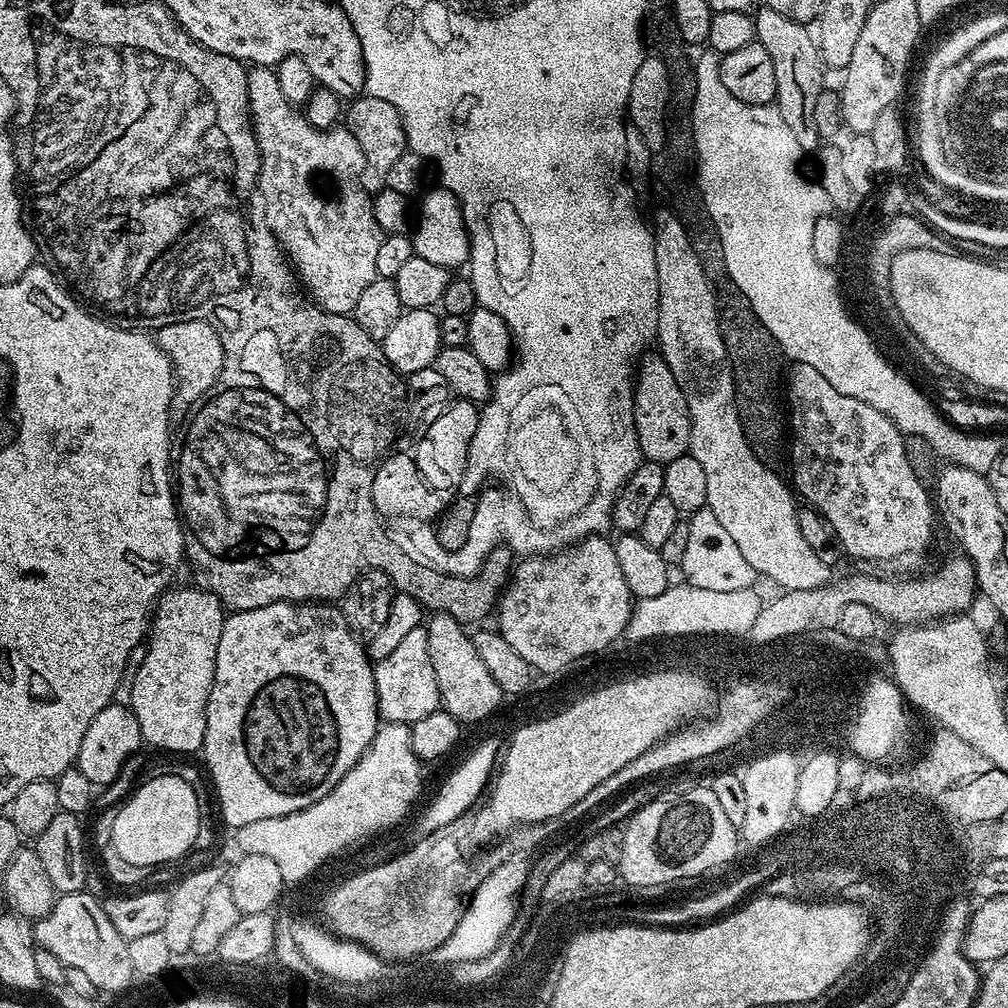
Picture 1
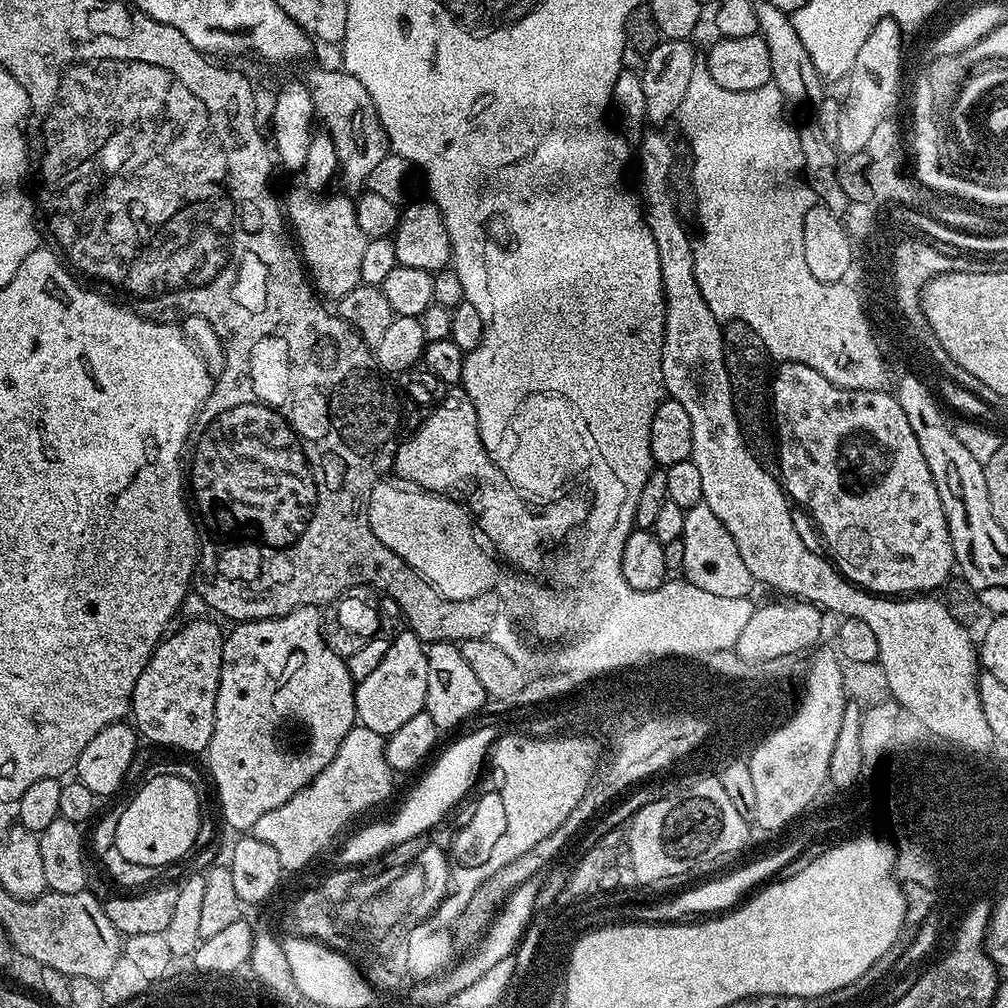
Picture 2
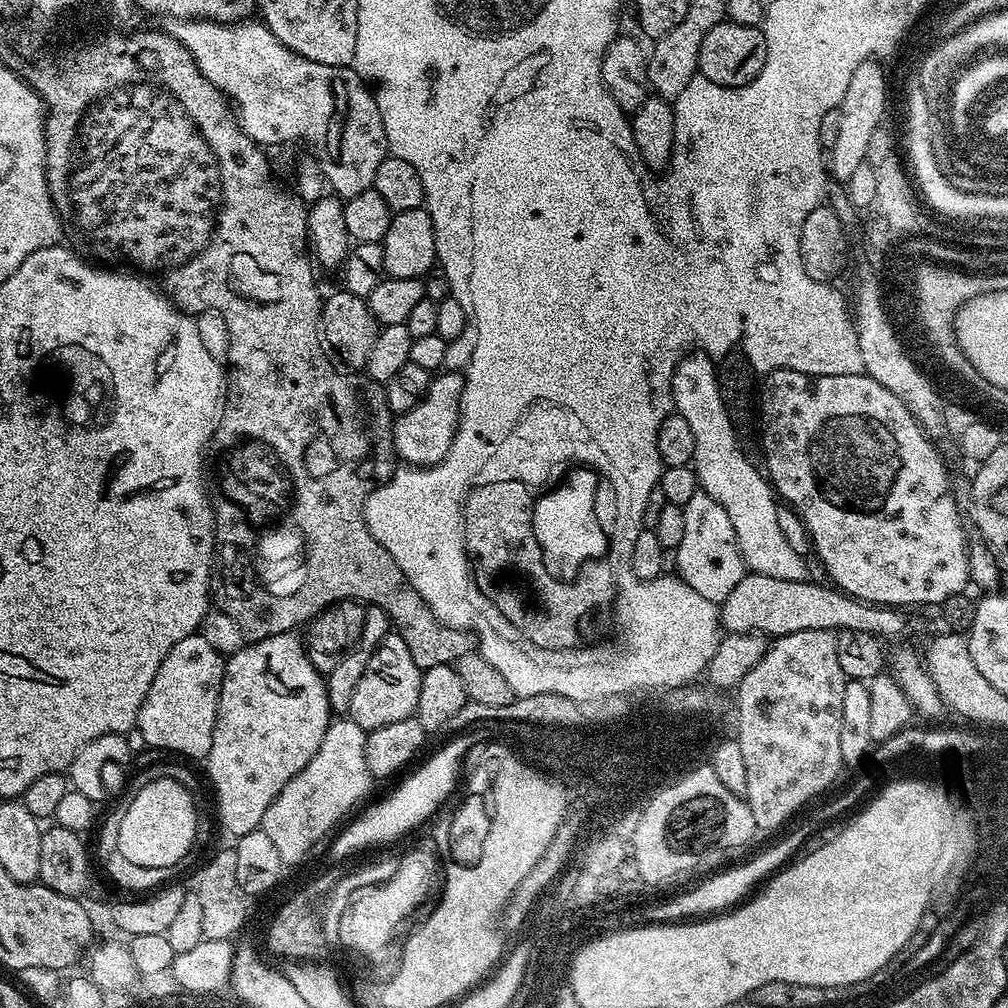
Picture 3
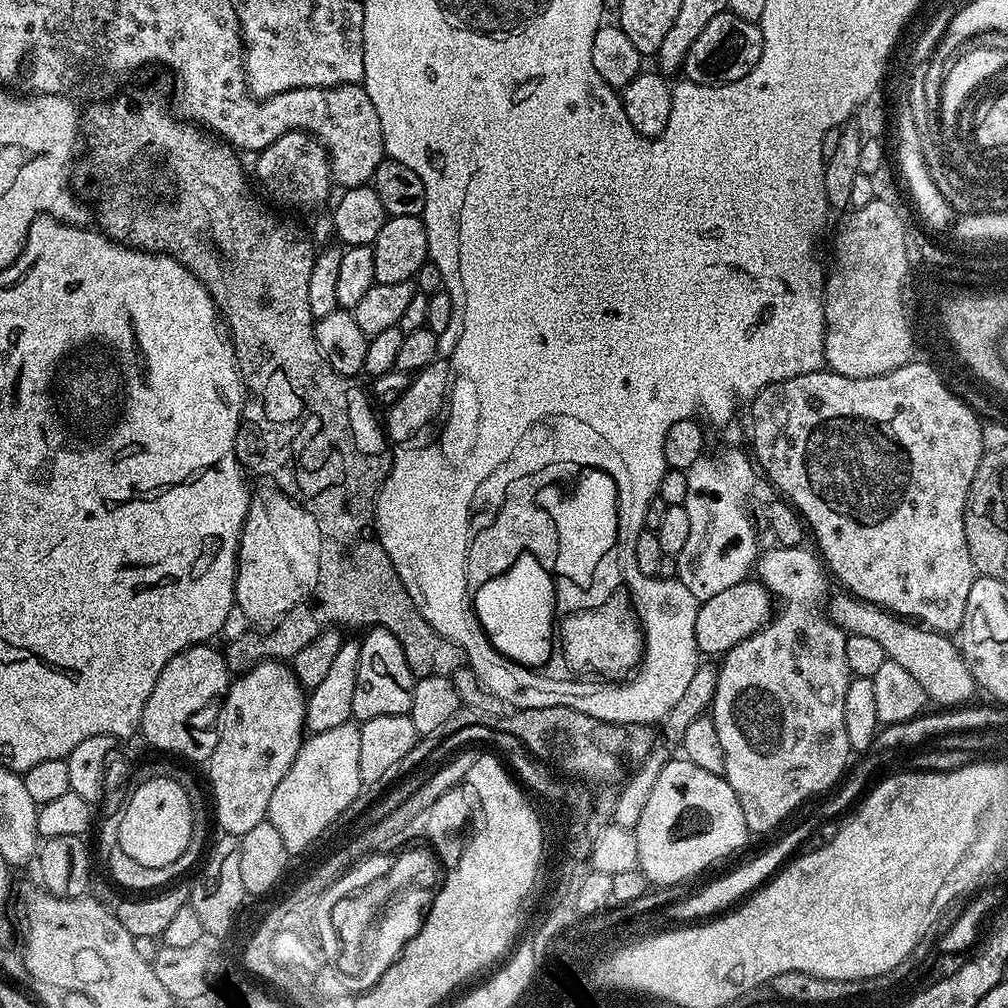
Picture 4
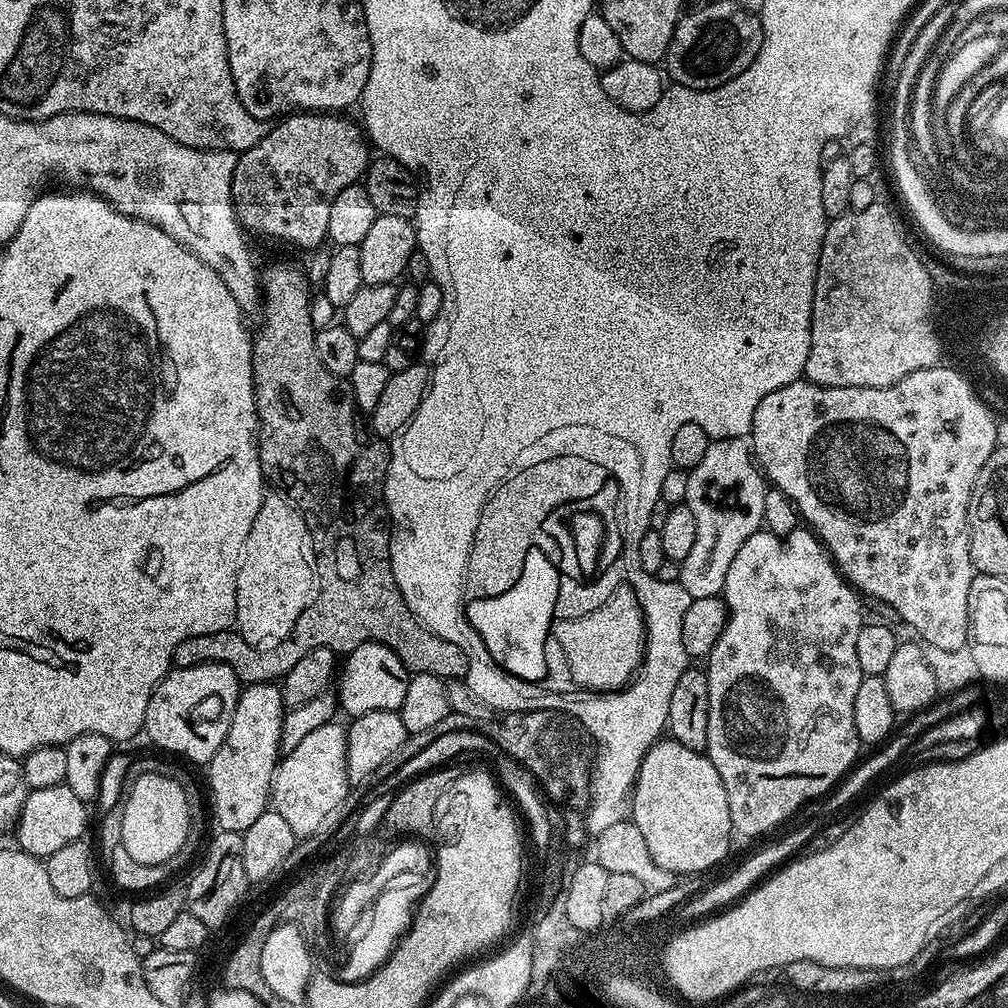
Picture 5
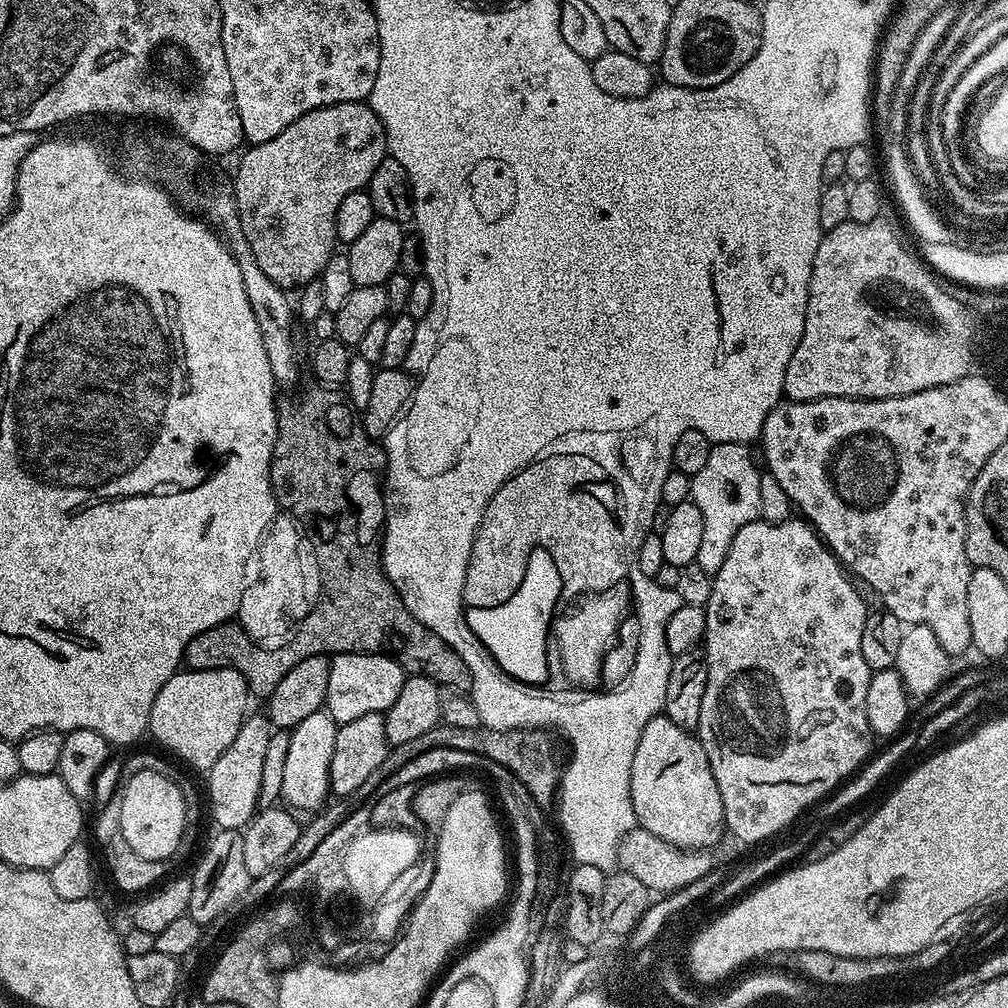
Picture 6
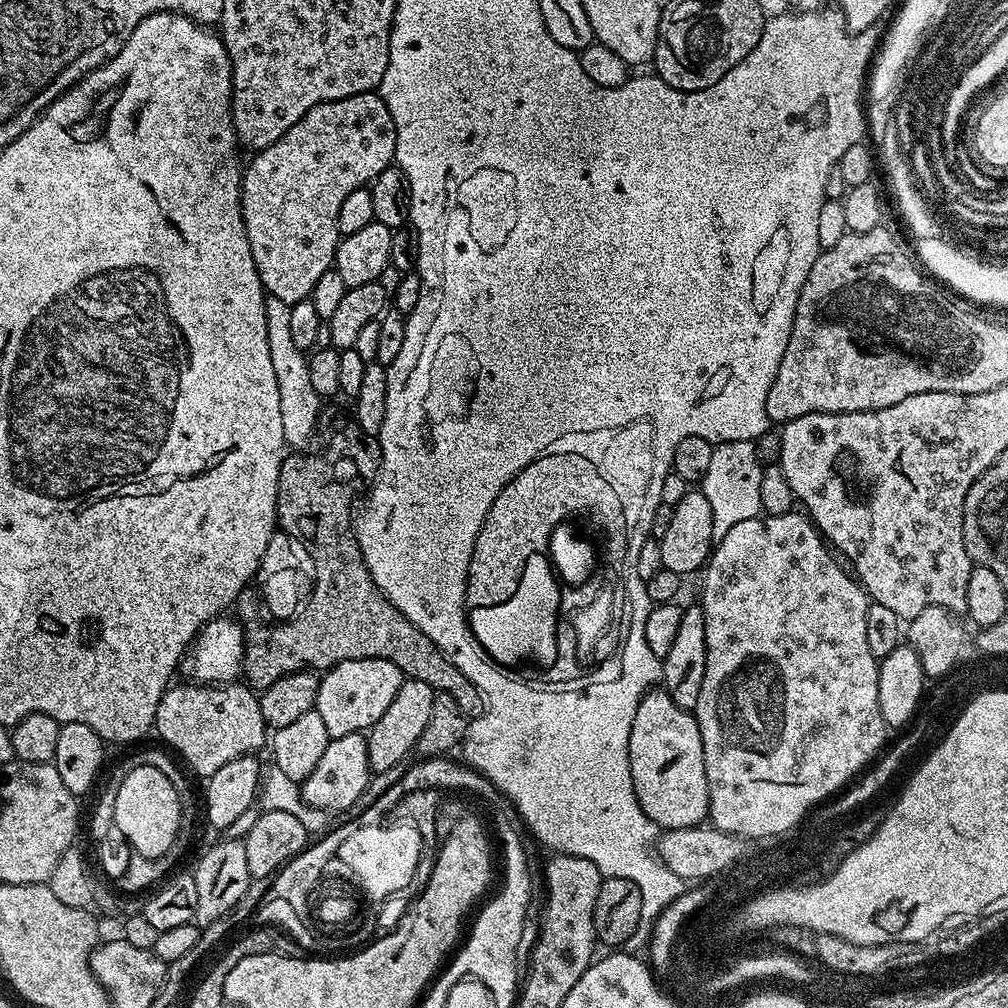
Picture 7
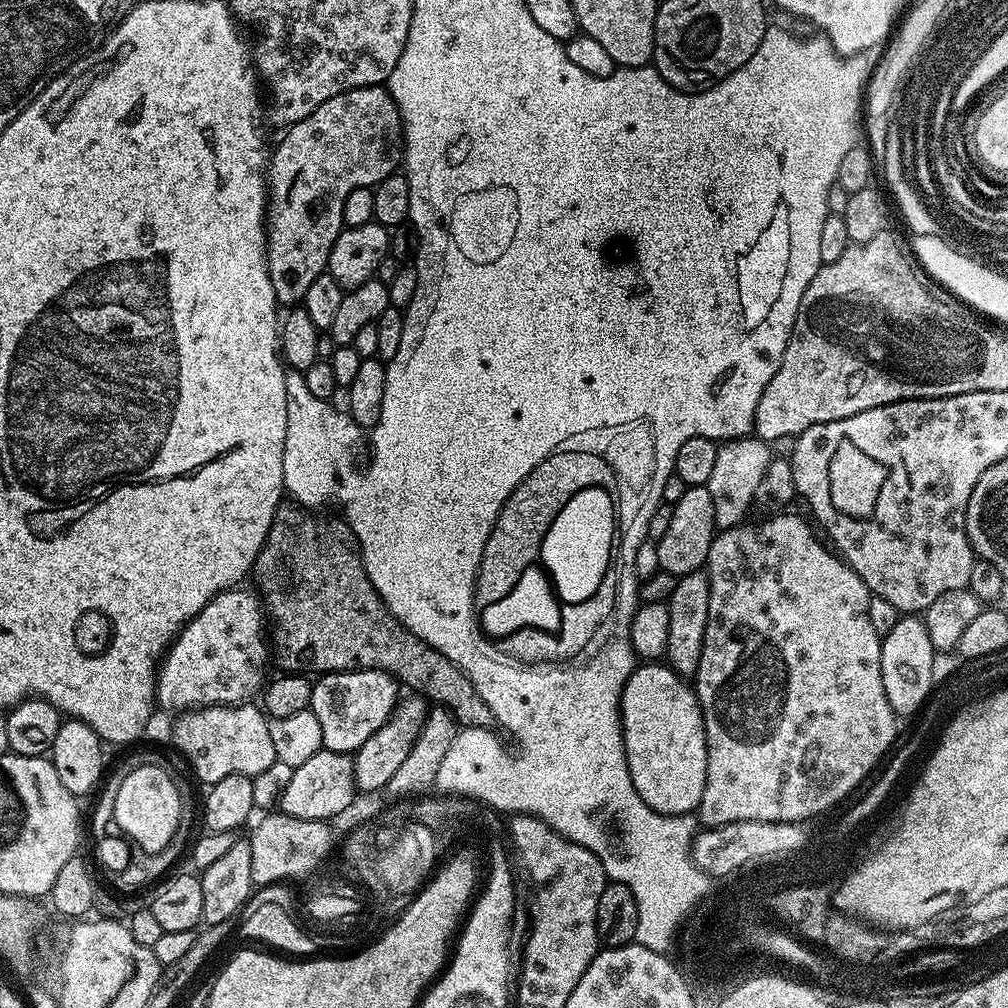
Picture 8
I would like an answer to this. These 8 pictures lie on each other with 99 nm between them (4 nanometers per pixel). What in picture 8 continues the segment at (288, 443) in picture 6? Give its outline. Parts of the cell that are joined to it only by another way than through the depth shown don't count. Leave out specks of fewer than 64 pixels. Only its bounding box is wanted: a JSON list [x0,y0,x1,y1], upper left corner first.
[250,502,494,730]

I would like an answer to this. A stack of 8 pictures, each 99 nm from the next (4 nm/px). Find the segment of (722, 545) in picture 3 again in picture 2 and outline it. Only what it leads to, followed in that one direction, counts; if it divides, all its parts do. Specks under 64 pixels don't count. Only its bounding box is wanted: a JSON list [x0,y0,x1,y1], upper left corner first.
[683,502,754,598]

